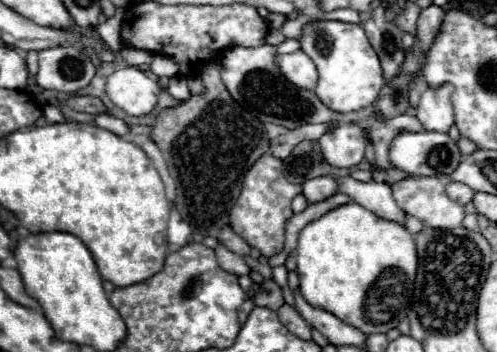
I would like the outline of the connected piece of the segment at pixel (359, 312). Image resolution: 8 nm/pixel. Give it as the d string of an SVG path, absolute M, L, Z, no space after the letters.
M350 202L330 210L300 232L296 264L300 292L310 306L326 308L370 336L396 328L406 316L414 294L418 254L414 238L404 226L382 220Z

